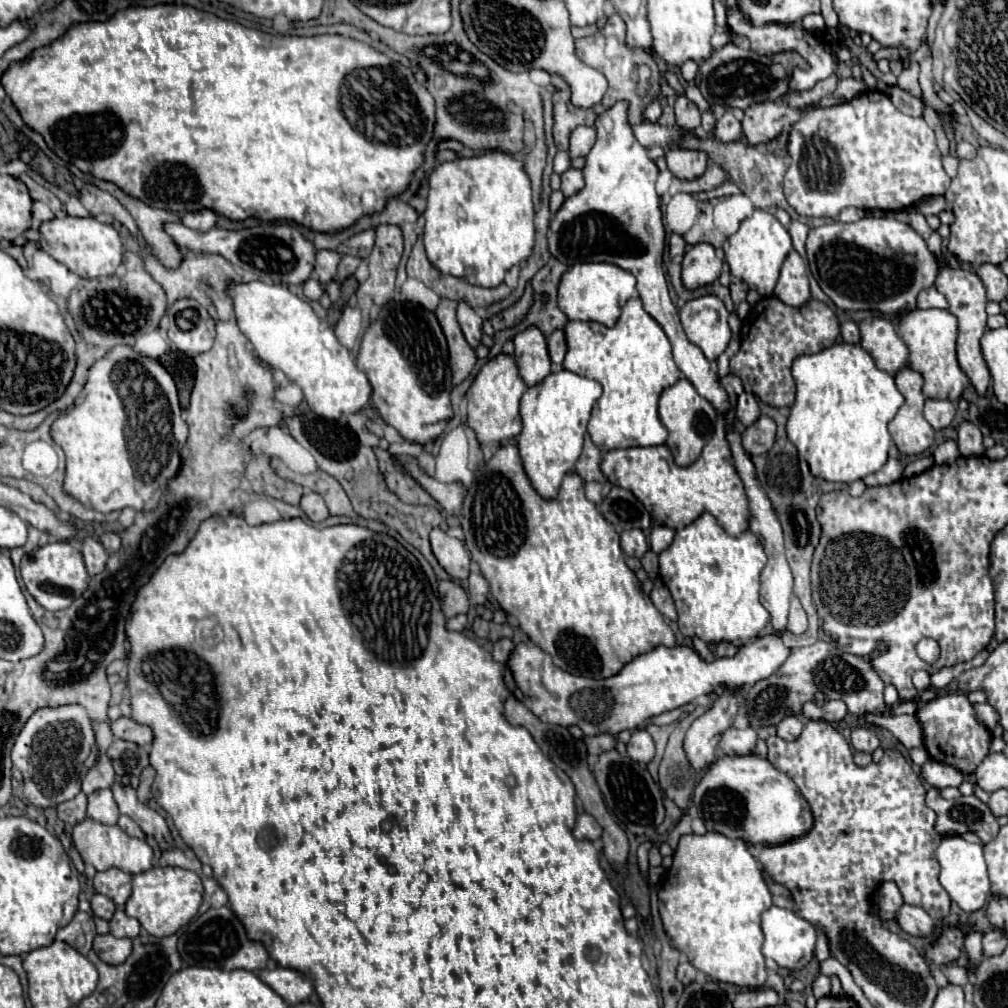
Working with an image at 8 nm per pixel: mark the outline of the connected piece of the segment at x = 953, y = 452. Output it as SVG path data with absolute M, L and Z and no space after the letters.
M947 440L943 444L939 444L933 452L933 462L935 464L951 464L959 458L959 448L957 448L957 442L953 440Z

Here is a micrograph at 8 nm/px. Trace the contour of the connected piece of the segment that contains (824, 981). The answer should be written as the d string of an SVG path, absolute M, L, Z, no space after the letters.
M817 976L813 980L813 994L815 998L823 998L823 996L829 996L831 994L831 982L829 982L829 976Z

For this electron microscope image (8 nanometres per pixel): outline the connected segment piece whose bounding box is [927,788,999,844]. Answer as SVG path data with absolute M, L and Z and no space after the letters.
M931 788L927 806L937 814L935 830L941 836L975 832L981 838L981 844L987 844L999 832L997 818L991 814L989 806L973 794L961 796L957 800L943 800L939 792Z

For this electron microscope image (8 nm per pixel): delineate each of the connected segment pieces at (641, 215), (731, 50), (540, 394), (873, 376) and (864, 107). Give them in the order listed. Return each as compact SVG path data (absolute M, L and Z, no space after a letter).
M619 100L617 104L607 108L607 112L597 116L597 140L583 166L585 188L567 198L561 210L551 220L551 230L547 234L549 252L565 266L571 266L573 256L573 262L611 262L619 268L629 270L637 278L637 292L643 300L643 308L665 330L673 346L673 358L679 370L687 376L695 390L717 408L717 412L727 412L729 402L725 390L719 384L719 378L713 374L709 360L701 354L701 350L687 340L679 322L679 312L669 298L667 278L661 262L665 228L661 216L661 200L655 192L659 170L657 164L647 156L647 148L637 142L627 120L627 112L629 104L625 100Z
M725 44L721 50L713 52L707 60L701 62L699 72L695 76L695 86L701 90L703 98L711 104L723 106L723 108L749 108L757 102L773 102L783 98L789 92L787 78L775 80L769 72L771 60L765 56L759 56L751 50L741 50L735 44Z
M559 370L549 374L541 384L525 390L521 398L521 434L517 436L519 456L531 486L545 500L553 500L559 492L561 480L569 474L581 456L583 436L593 404L601 398L601 384L579 374Z
M835 344L811 356L799 356L793 362L793 378L797 382L797 396L787 420L787 436L795 444L799 456L807 460L811 474L829 482L853 482L877 472L887 462L887 452L891 448L887 424L905 402L893 376L879 370L861 346Z
M869 90L849 102L829 108L807 108L801 120L793 126L787 144L791 166L785 174L785 198L799 216L837 218L847 206L865 210L903 210L927 196L945 194L951 178L941 164L941 152L933 130L923 118L897 110L885 92Z

